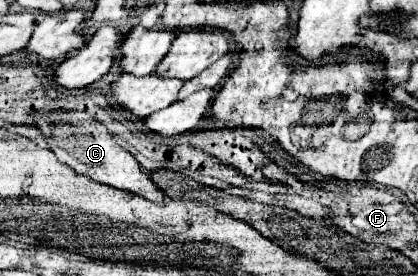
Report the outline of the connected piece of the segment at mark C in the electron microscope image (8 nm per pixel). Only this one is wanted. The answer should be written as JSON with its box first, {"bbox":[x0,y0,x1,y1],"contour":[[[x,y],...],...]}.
{"bbox":[36,112,164,202],"contour":[[[50,112],[36,122],[38,130],[44,134],[46,142],[50,144],[50,150],[58,156],[62,164],[68,164],[76,174],[88,176],[100,184],[124,190],[124,192],[134,192],[146,200],[164,202],[164,194],[160,188],[152,182],[148,172],[136,162],[136,158],[126,152],[122,146],[116,144],[116,140],[110,136],[106,126],[96,122],[90,114],[86,112]]]}

